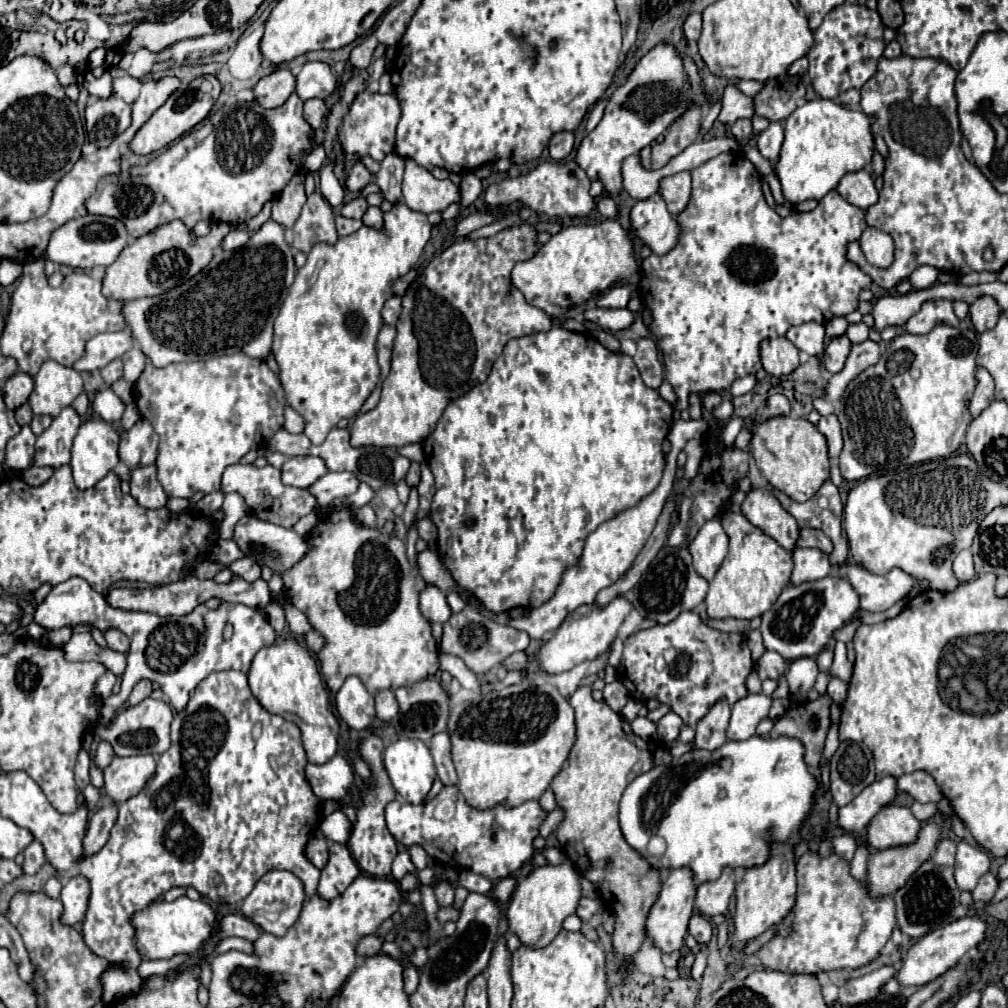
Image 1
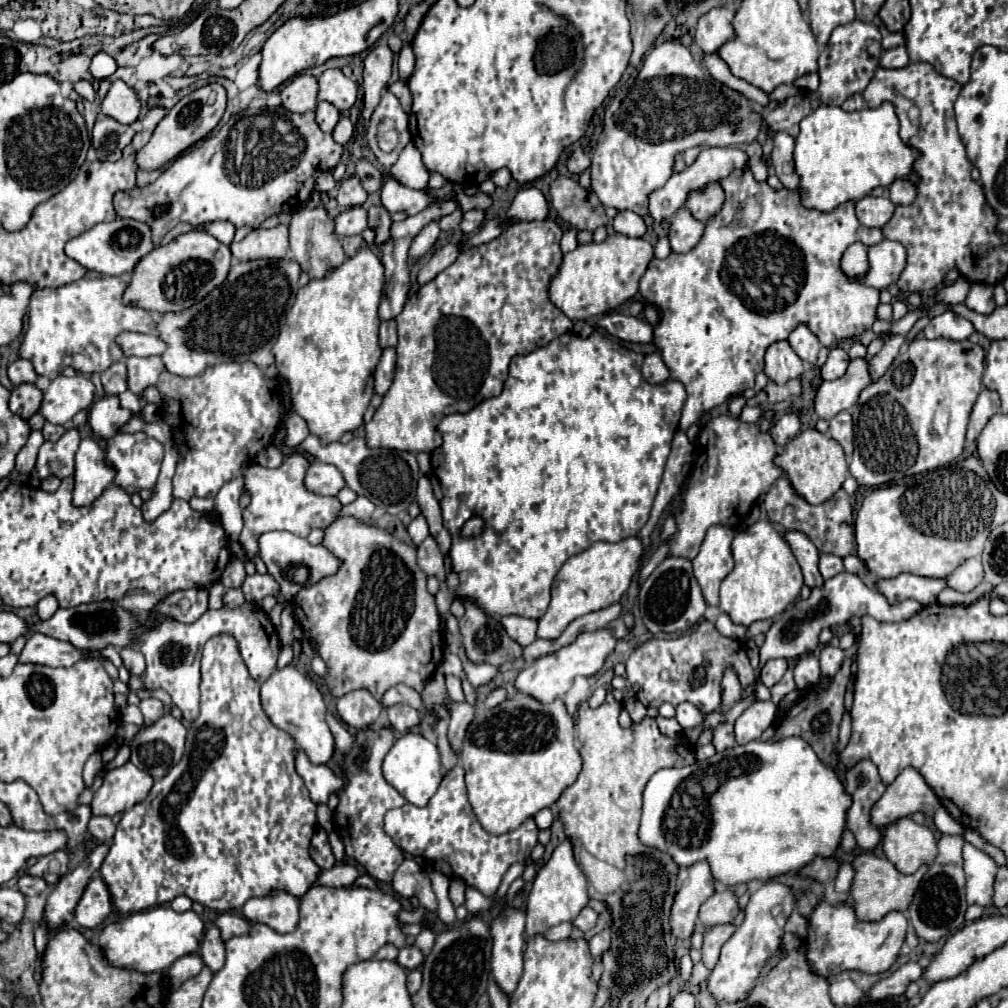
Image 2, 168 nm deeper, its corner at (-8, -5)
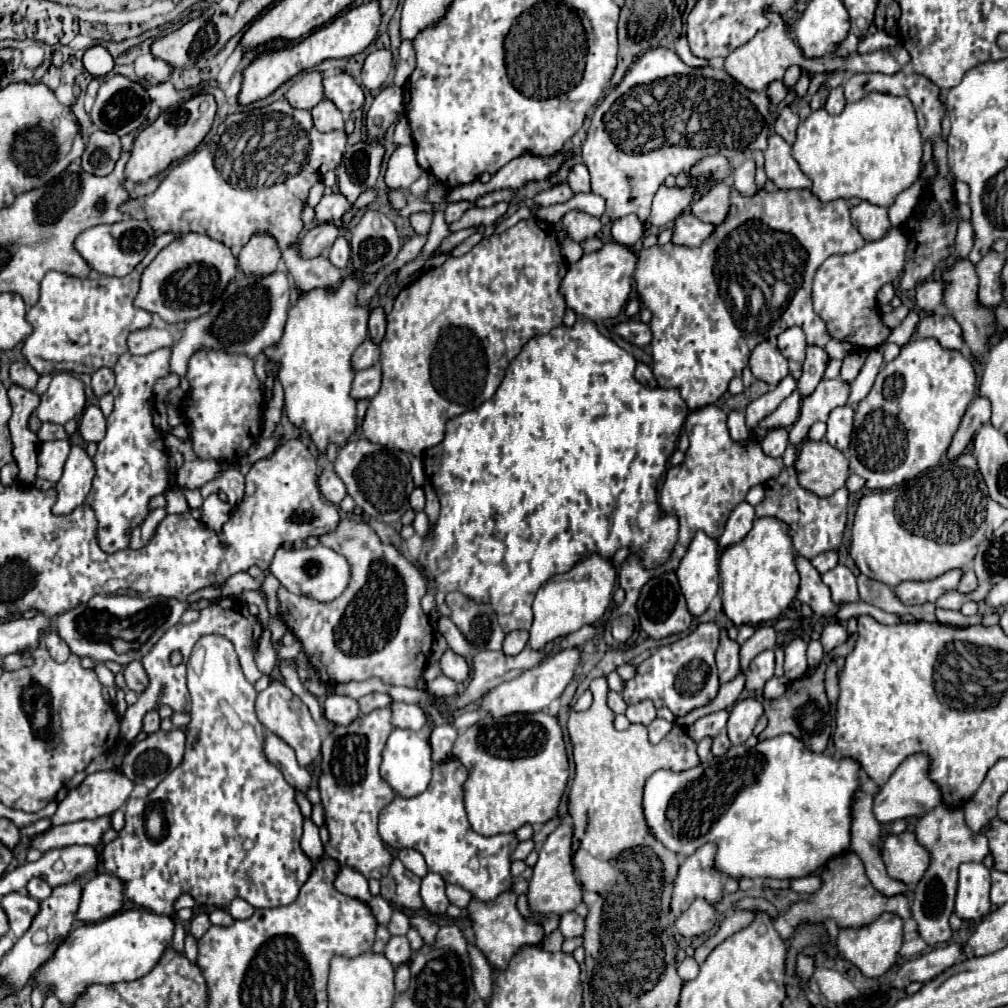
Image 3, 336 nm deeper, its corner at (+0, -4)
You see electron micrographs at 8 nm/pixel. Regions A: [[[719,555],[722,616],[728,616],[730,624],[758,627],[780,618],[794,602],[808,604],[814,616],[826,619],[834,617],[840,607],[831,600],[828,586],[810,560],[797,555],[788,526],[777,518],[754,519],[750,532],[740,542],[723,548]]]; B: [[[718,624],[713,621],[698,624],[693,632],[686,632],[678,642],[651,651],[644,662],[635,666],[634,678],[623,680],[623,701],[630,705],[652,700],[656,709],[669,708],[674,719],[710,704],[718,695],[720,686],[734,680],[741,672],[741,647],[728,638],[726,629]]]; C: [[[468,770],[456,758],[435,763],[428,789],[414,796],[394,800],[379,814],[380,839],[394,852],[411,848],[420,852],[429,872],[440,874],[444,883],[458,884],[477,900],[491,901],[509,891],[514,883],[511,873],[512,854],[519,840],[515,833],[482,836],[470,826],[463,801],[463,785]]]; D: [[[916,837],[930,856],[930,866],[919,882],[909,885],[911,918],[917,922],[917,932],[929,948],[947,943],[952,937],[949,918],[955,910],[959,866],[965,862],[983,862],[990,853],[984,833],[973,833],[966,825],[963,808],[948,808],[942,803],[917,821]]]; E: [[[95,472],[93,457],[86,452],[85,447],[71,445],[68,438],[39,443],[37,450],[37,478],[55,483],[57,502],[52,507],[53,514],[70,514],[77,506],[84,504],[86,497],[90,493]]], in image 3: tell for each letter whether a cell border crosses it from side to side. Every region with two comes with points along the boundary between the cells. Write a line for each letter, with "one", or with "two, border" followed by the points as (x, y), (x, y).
A: two, border (796, 554), (794, 562), (799, 576), (798, 588), (794, 597), (796, 601)
B: two, border (722, 626), (720, 629), (719, 645), (714, 655), (716, 673), (721, 684)
C: one
D: one
E: two, border (71, 445), (63, 464), (62, 473), (55, 483)

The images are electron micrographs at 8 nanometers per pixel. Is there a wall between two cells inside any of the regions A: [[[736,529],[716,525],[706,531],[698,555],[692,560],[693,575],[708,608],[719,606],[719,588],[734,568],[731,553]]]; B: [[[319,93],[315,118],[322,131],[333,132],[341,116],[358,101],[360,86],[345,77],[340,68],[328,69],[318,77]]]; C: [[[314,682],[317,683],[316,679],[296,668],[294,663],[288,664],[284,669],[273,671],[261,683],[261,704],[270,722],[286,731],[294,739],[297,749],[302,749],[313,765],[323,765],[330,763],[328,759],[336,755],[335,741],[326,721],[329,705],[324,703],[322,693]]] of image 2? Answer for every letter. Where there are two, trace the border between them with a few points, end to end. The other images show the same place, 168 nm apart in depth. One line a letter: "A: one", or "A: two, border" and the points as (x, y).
A: one
B: two, border (319, 101), (326, 100), (331, 102), (345, 113)
C: one

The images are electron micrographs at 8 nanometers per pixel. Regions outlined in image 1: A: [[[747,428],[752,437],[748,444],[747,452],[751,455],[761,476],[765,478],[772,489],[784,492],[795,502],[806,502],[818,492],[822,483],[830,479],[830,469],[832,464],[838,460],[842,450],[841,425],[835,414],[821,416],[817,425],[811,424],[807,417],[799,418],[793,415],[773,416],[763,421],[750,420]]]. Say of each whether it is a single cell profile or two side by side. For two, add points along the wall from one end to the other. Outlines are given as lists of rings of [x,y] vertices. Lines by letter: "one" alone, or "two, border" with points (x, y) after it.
A: two, border (817, 425), (817, 429), (823, 435), (826, 442), (828, 459), (832, 463)

